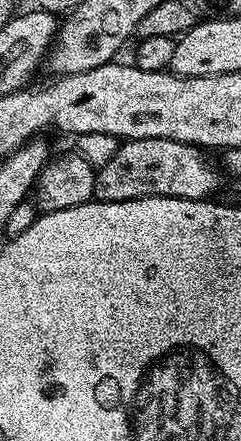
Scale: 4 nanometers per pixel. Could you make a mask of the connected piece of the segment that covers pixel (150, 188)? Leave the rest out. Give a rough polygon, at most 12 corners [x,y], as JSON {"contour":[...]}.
{"contour":[[124,141],[93,200],[206,199],[223,183],[198,145]]}

